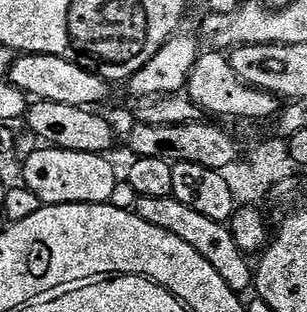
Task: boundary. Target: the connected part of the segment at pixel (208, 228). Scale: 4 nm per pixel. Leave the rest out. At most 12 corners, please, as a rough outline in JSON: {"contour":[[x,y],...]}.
{"contour":[[142,197],[135,212],[183,239],[238,295],[254,266],[232,228],[179,203]]}

